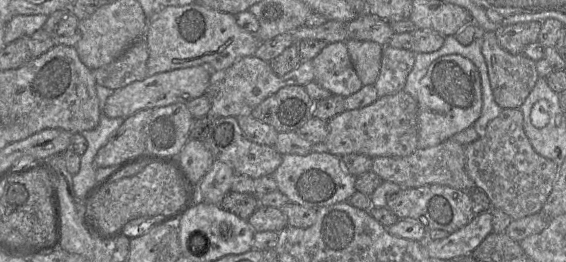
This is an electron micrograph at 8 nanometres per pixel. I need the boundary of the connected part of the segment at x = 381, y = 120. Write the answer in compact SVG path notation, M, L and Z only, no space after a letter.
M405 90L378 98L374 103L354 110L345 110L328 121L329 134L323 144L324 150L342 157L347 154L364 154L371 158L405 157L418 149L418 102Z

